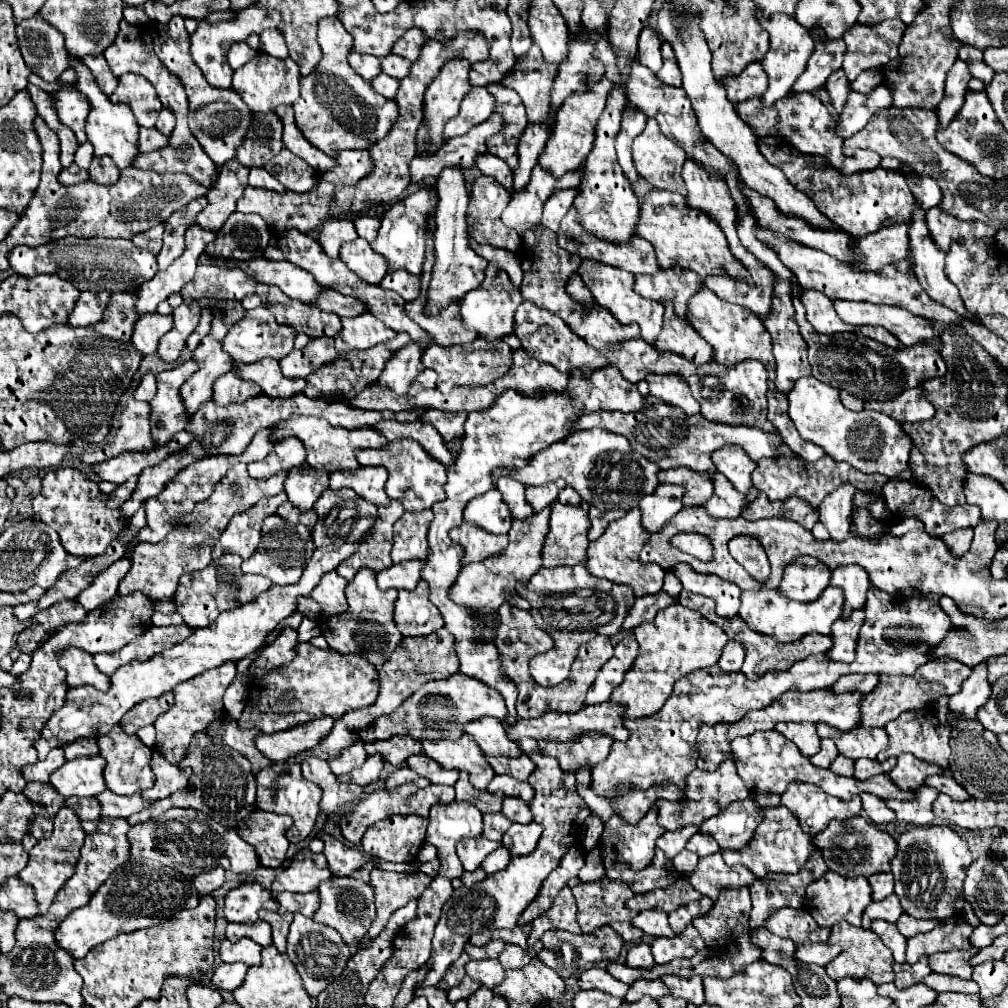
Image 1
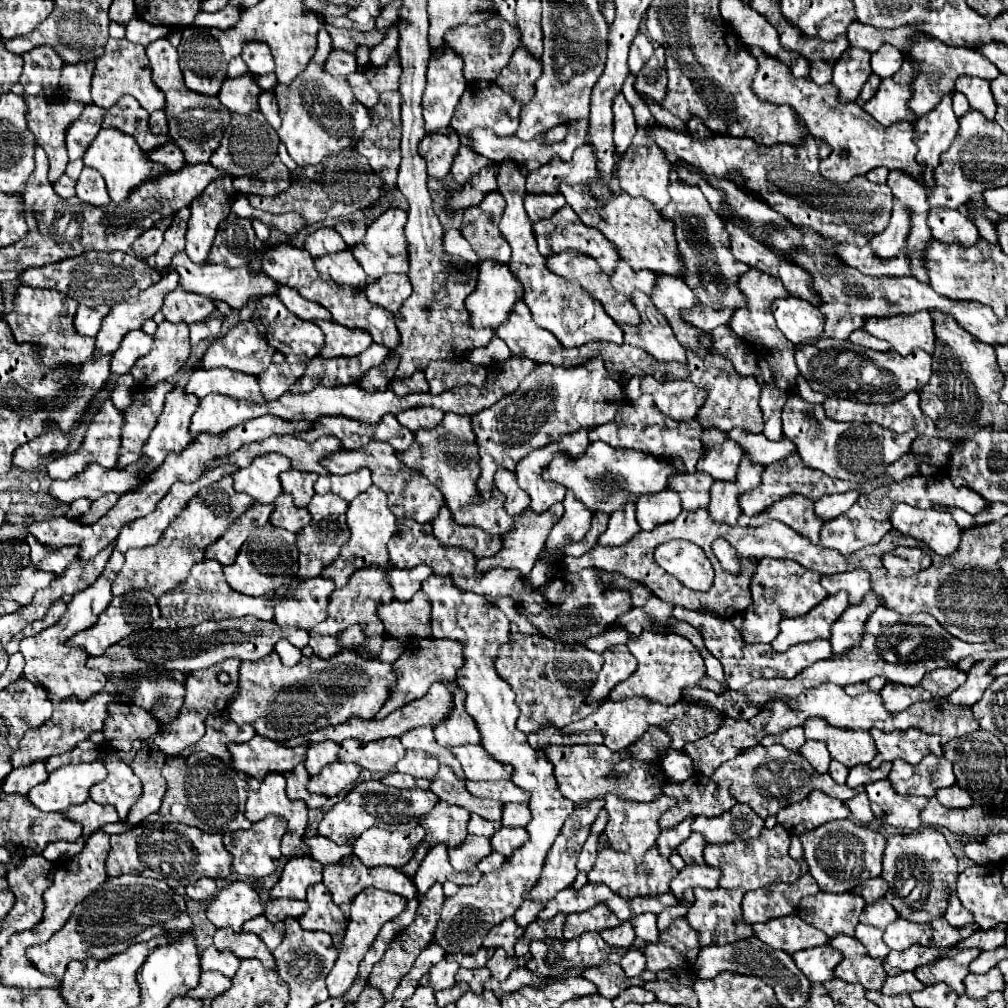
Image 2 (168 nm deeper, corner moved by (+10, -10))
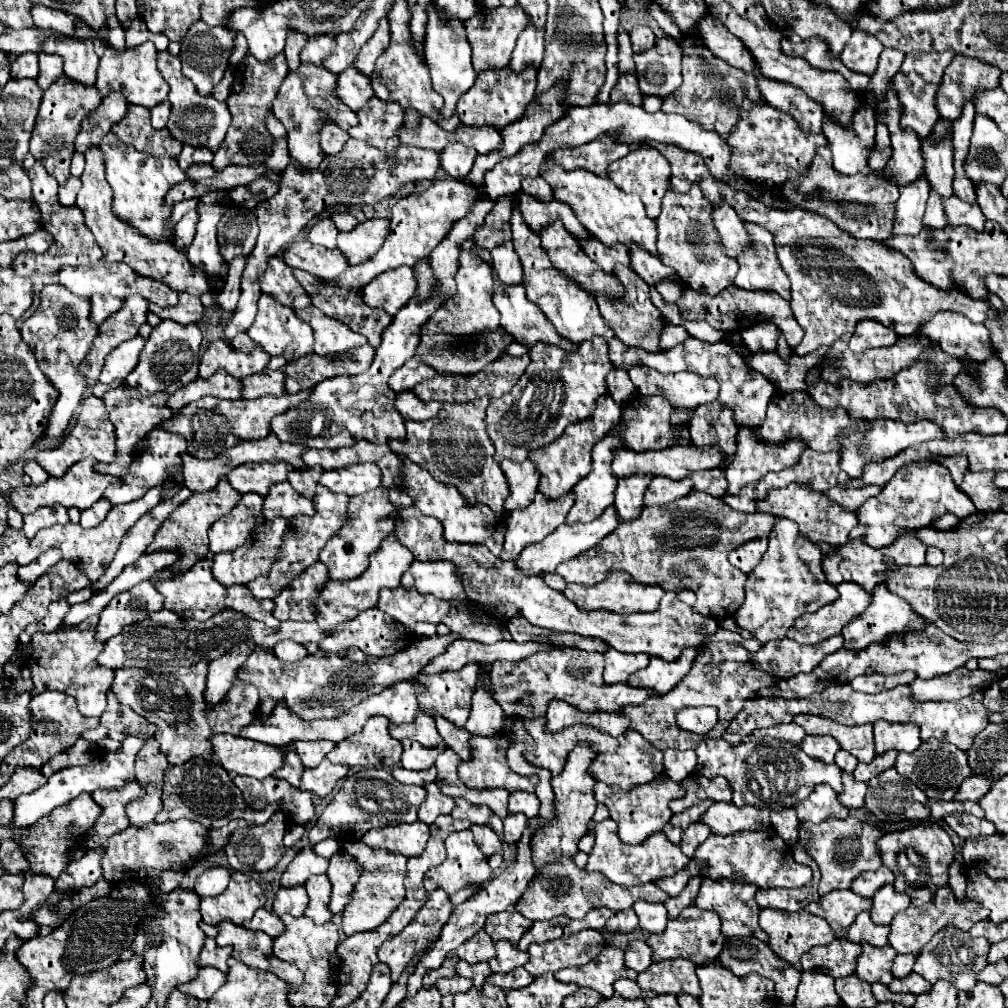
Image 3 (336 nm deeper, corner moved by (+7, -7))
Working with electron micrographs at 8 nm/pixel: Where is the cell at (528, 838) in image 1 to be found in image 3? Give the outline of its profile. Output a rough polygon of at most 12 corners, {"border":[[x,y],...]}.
{"border":[[524,813],[504,819],[504,841],[514,845],[528,819]]}

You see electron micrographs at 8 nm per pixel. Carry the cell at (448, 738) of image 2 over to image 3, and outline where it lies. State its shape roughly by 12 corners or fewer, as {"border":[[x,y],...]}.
{"border":[[478,663],[438,675],[418,673],[420,709],[464,725]]}

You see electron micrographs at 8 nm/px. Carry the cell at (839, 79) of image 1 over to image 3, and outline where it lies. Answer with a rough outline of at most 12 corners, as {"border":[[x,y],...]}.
{"border":[[854,29],[840,59],[850,71],[872,75],[884,45]]}

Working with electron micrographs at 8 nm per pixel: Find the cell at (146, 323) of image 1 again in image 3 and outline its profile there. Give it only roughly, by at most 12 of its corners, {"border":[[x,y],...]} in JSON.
{"border":[[136,335],[108,355],[100,383],[124,381],[146,339]]}

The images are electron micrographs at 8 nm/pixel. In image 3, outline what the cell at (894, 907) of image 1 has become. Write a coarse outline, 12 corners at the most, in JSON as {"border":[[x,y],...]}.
{"border":[[892,885],[872,897],[872,921],[890,925],[894,915],[910,905]]}

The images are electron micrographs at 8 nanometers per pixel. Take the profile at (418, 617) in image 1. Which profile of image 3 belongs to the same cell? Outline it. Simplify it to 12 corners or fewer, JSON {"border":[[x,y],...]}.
{"border":[[416,589],[380,591],[378,609],[416,635],[434,635],[450,603]]}

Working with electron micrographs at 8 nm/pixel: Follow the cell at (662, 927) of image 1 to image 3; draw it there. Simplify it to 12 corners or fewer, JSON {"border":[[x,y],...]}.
{"border":[[636,901],[640,927],[662,933],[668,913],[662,903]]}

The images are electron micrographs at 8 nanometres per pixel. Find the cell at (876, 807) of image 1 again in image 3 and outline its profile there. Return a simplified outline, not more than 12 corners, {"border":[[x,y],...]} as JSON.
{"border":[[842,773],[844,791],[838,801],[846,807],[862,807],[868,785]]}

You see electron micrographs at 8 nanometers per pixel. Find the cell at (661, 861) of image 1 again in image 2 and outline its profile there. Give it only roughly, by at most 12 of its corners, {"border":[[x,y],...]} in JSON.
{"border":[[599,836],[589,882],[609,886],[625,900],[669,892],[677,870],[659,856],[643,864],[615,852]]}

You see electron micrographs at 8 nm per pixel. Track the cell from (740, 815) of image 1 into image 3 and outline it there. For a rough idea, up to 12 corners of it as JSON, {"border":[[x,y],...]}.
{"border":[[714,803],[700,819],[716,835],[764,829],[762,811]]}

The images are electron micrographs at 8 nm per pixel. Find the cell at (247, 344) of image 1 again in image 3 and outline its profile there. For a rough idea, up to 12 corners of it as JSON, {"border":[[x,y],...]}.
{"border":[[246,333],[214,341],[200,377],[216,369],[242,379],[260,373],[270,357]]}

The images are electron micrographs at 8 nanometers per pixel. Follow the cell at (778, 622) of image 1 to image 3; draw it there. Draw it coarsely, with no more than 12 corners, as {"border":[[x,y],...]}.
{"border":[[844,583],[832,605],[800,617],[788,637],[816,645],[838,635],[872,603]]}

